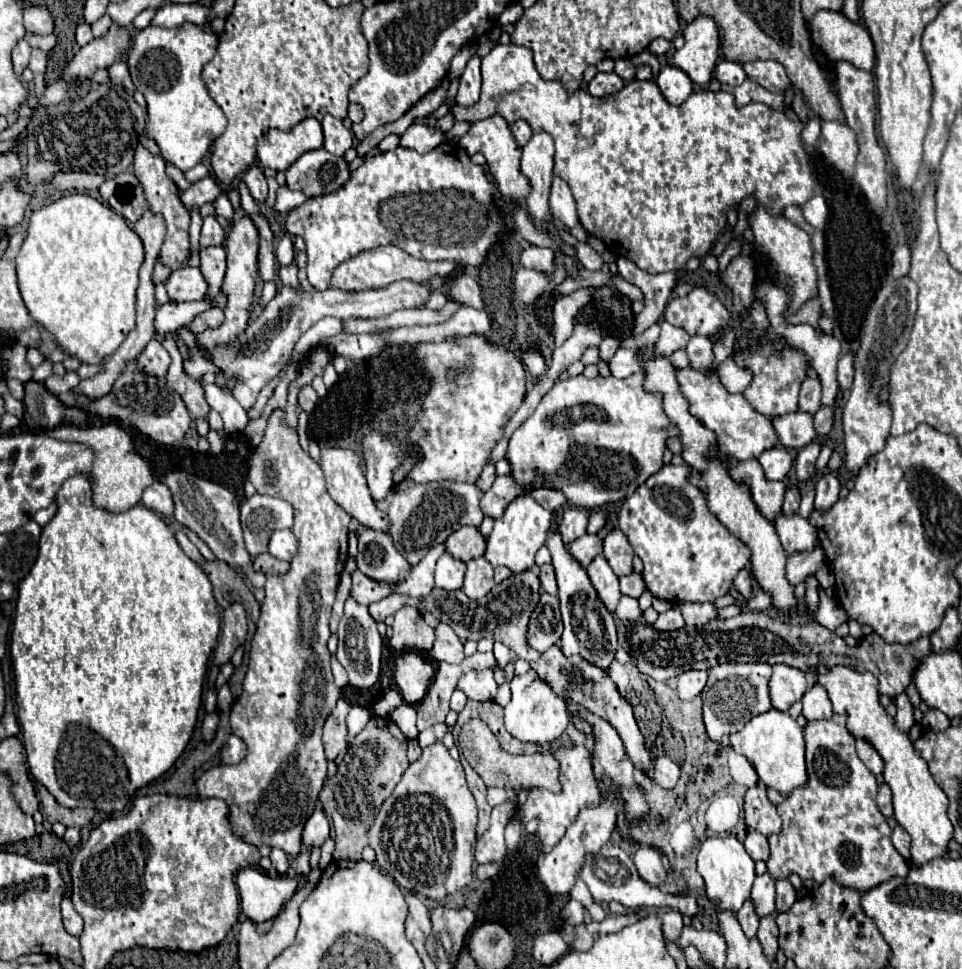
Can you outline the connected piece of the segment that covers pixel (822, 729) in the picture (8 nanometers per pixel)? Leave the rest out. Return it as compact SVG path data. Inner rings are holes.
M833 715L823 721L807 721L805 725L805 757L807 757L807 785L793 789L785 795L783 803L777 805L777 813L783 821L779 835L769 835L771 857L767 859L767 871L775 879L787 879L791 873L797 873L803 881L813 879L823 883L831 877L835 883L847 889L865 893L879 883L885 883L901 873L909 871L909 863L897 853L891 843L891 827L875 803L877 783L875 775L863 765L855 753L855 737L847 731L845 715Z

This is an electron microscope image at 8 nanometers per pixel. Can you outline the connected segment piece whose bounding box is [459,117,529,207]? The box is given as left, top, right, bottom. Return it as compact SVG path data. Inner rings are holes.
M489 117L489 121L477 121L473 123L471 131L467 135L461 137L459 143L469 155L473 153L483 153L489 165L489 173L495 179L495 185L499 189L499 193L505 197L505 201L509 203L509 207L513 205L513 201L519 201L525 207L525 197L529 195L529 181L525 177L521 177L519 171L519 149L517 143L513 141L513 135L509 133L509 125L505 125L503 117Z

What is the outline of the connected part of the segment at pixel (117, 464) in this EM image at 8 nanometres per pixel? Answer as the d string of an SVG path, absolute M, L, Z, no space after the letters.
M113 423L95 427L95 429L79 429L79 427L71 425L61 425L51 429L51 437L59 439L59 441L75 441L75 443L81 443L93 451L95 459L93 459L93 465L89 471L89 479L91 479L95 507L107 509L111 513L127 511L141 501L143 489L153 483L149 465L145 463L143 457L139 457L133 451L135 445L133 445L131 437L121 427L117 427Z

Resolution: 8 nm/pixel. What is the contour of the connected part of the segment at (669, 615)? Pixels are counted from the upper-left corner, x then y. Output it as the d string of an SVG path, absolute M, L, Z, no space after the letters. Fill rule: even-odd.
M673 607L673 609L665 611L665 613L659 613L653 627L659 629L659 631L675 631L675 629L681 629L683 625L685 625L685 621L683 621L681 611L677 607Z

